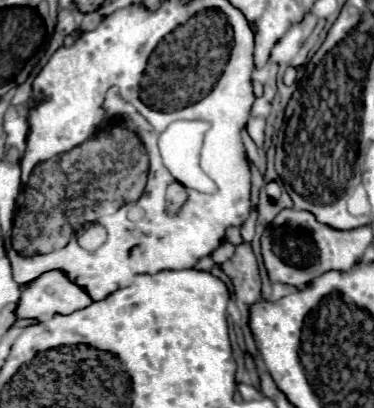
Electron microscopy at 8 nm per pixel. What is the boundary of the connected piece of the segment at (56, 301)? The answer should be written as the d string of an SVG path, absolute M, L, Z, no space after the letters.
M46 271L34 281L20 285L20 301L16 317L44 317L44 315L70 315L92 303L90 295L68 279L64 271Z

